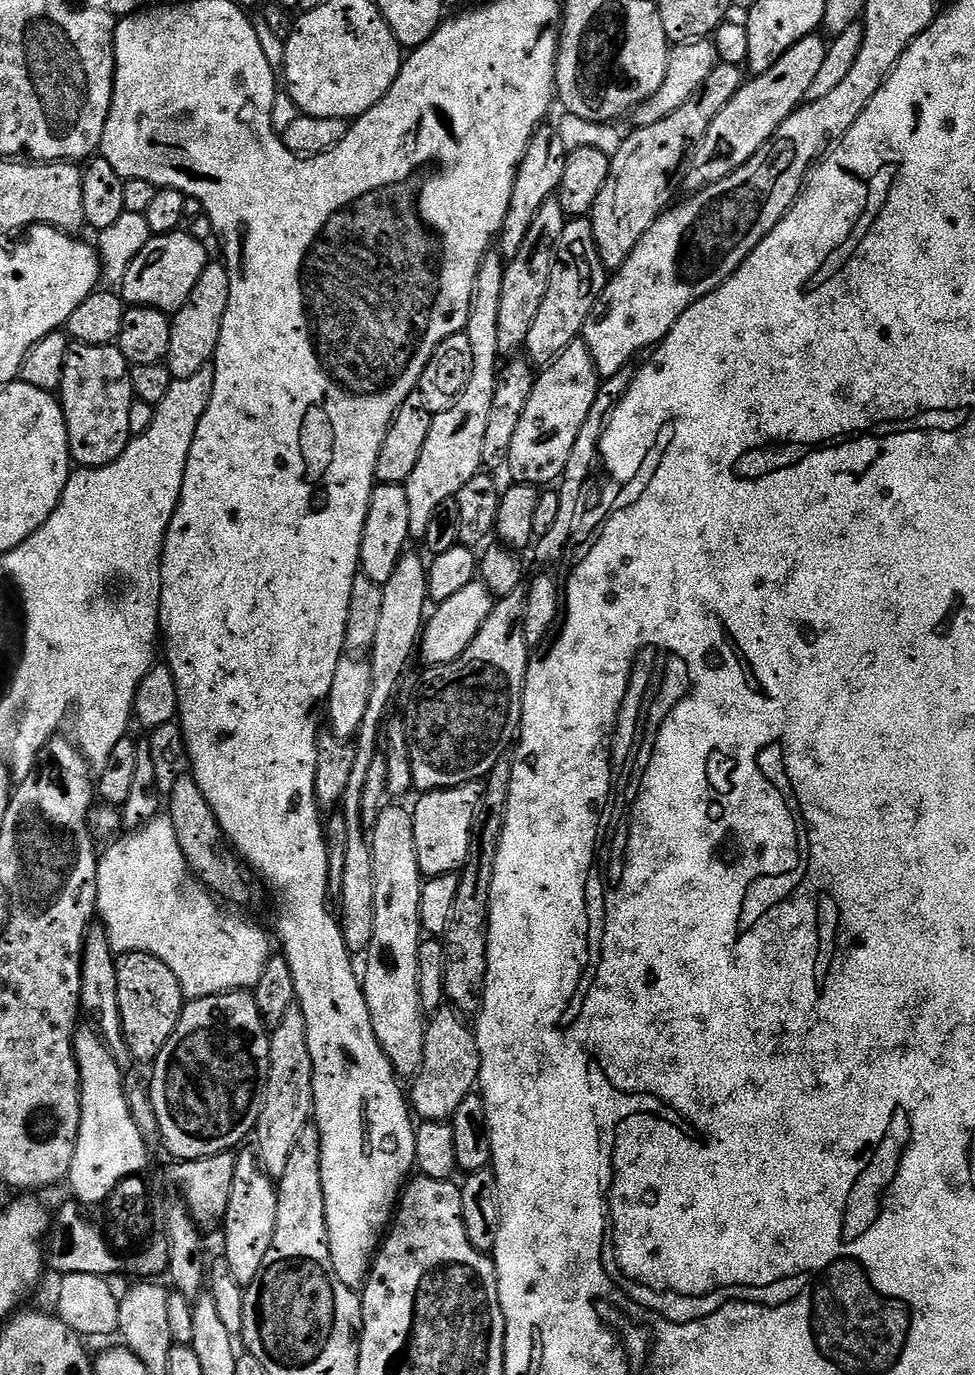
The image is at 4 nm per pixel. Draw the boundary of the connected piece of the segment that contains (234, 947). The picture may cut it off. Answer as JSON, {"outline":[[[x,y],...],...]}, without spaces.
{"outline":[[[168,818],[154,819],[143,828],[124,835],[119,837],[121,840],[117,844],[110,845],[102,852],[98,866],[96,911],[99,923],[106,930],[112,951],[117,954],[154,954],[154,958],[170,966],[174,978],[178,978],[178,986],[182,986],[188,1000],[255,989],[258,978],[262,978],[262,970],[266,970],[266,962],[274,955],[274,944],[270,936],[268,941],[267,934],[258,925],[251,924],[248,920],[239,920],[215,904],[213,893],[197,882],[189,871],[174,826]]]}

